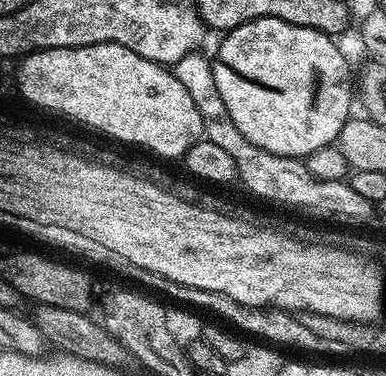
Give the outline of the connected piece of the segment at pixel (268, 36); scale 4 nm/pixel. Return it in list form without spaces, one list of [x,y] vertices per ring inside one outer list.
[[[280,18],[253,20],[239,28],[229,29],[223,36],[226,37],[218,48],[218,57],[212,60],[216,90],[220,90],[220,98],[224,98],[224,106],[228,106],[232,122],[236,122],[240,134],[244,134],[248,142],[272,154],[299,158],[308,157],[321,147],[335,143],[340,130],[352,116],[350,64],[338,49],[339,41],[335,37]]]

